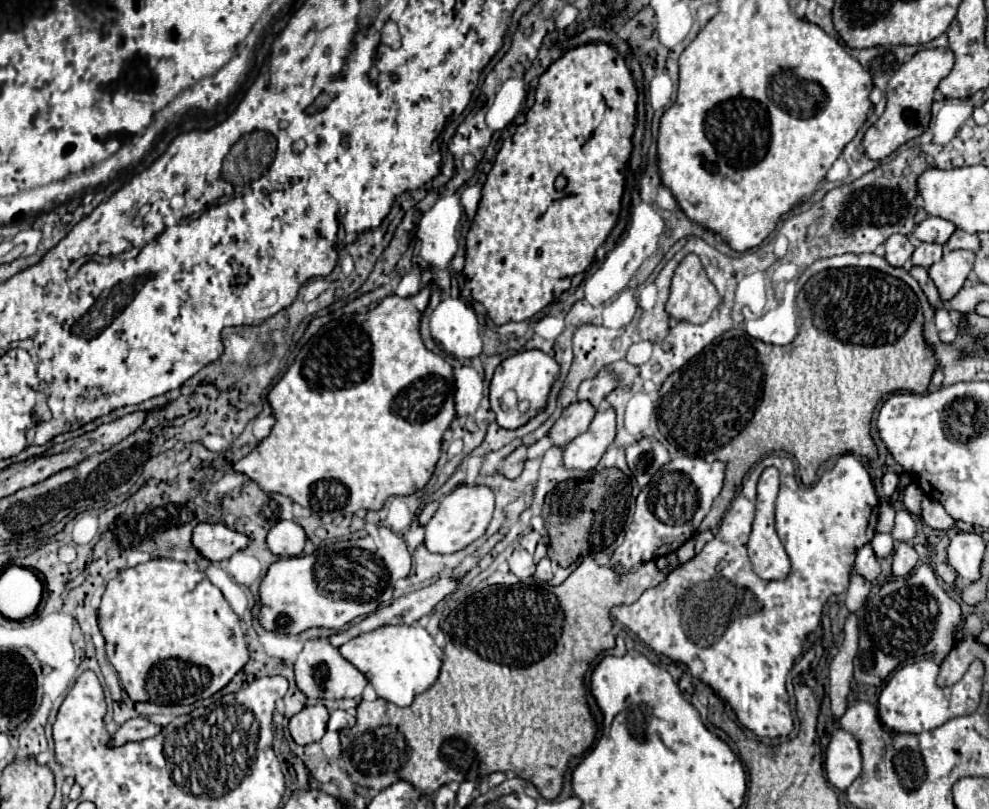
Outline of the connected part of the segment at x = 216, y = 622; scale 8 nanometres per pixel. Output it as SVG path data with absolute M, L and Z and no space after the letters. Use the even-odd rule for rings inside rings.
M151 559L151 561L141 563L137 567L119 571L119 575L107 583L107 589L103 593L101 607L99 607L99 627L101 627L101 633L103 633L105 643L107 643L107 647L105 647L107 659L117 669L121 685L127 691L127 695L131 697L131 701L149 701L149 703L157 703L157 705L193 705L195 701L199 701L199 697L207 699L213 693L217 693L219 689L223 689L235 677L235 673L239 673L243 669L243 665L249 659L247 643L245 643L243 631L239 627L239 617L229 607L223 593L207 579L207 575L203 571L191 569L187 563L179 563L175 559Z

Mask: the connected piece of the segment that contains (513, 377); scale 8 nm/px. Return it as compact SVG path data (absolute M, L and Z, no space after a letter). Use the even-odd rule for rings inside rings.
M519 351L511 357L507 357L505 361L501 361L495 369L495 375L493 375L493 381L491 381L491 387L489 387L489 401L491 401L491 411L495 413L497 417L497 423L505 429L517 429L521 425L525 425L531 417L535 417L545 405L547 405L547 397L549 397L549 391L555 383L559 375L559 365L557 361L543 353L543 351ZM507 391L513 391L517 395L517 401L515 405L505 405L503 397ZM521 401L527 401L527 403L521 403Z

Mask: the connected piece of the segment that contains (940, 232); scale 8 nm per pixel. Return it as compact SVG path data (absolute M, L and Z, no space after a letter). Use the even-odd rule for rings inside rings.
M927 217L923 223L919 223L913 229L913 237L919 241L931 241L931 243L939 243L945 245L947 239L953 235L955 225L941 219L941 217Z

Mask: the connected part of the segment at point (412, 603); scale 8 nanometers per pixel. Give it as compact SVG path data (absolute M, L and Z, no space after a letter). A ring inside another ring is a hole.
M441 577L439 581L435 581L433 585L407 593L399 599L395 599L393 603L381 607L379 611L371 613L369 617L365 617L361 623L353 625L347 631L335 633L329 637L329 643L333 647L341 647L345 641L361 635L361 633L369 633L381 625L399 625L399 623L413 623L419 621L421 617L429 615L431 609L449 593L453 593L453 589L457 587L457 581L451 577Z

